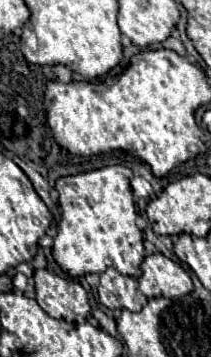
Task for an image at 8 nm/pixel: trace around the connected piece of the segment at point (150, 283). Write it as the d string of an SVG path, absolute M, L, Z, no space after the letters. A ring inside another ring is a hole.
M163 253L147 255L141 269L139 289L147 297L183 297L193 291L187 271L173 259L167 259Z

